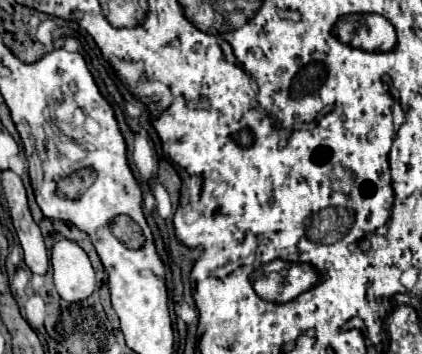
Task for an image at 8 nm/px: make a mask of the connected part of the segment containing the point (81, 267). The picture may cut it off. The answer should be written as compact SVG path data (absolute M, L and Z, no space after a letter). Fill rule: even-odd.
M59 240L51 248L55 288L67 302L81 302L95 292L95 270L85 250L71 240Z

